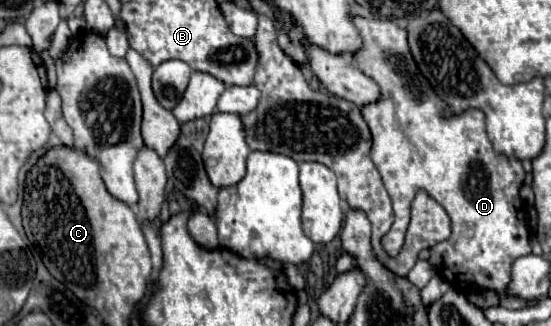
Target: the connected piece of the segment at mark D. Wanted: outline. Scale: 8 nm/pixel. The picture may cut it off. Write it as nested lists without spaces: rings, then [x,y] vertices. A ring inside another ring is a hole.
[[[360,16],[354,18],[354,24],[364,40],[364,48],[356,52],[354,64],[366,76],[376,80],[376,84],[380,84],[380,90],[384,92],[384,100],[380,100],[380,104],[368,104],[368,108],[362,108],[362,116],[372,132],[370,158],[376,164],[390,198],[394,198],[394,224],[381,240],[383,248],[390,256],[396,256],[400,252],[404,244],[401,233],[406,233],[410,224],[410,204],[414,202],[420,190],[426,190],[428,196],[434,198],[448,212],[452,220],[452,236],[430,250],[428,262],[432,266],[440,262],[452,274],[470,274],[470,282],[482,290],[492,290],[500,298],[500,306],[504,308],[518,310],[530,306],[528,300],[508,294],[512,262],[532,252],[530,234],[524,216],[524,204],[518,194],[526,176],[520,160],[506,158],[492,148],[484,128],[484,114],[480,110],[468,110],[448,120],[442,118],[440,110],[444,104],[432,92],[424,76],[420,76],[412,60],[412,54],[408,52],[404,28],[398,28],[390,20],[366,20]]]

